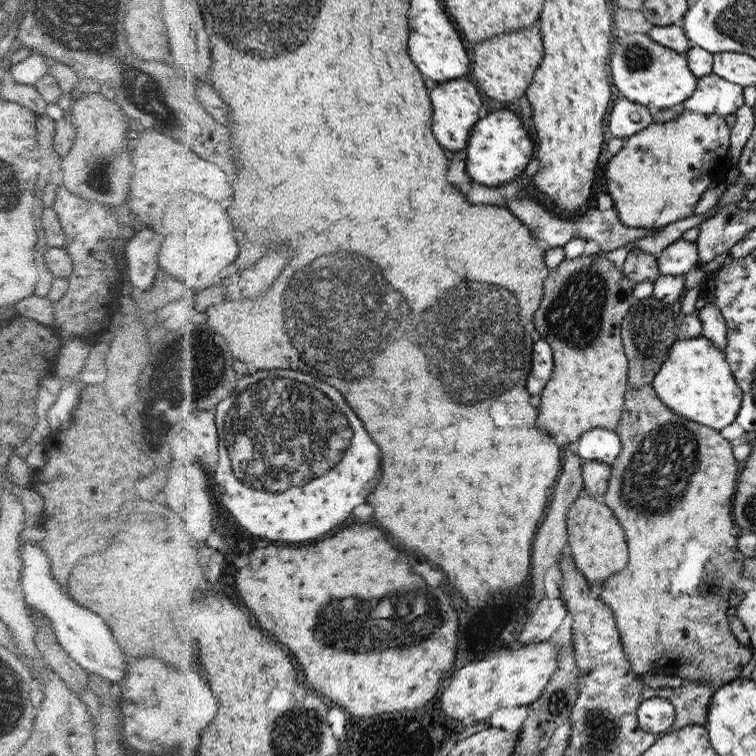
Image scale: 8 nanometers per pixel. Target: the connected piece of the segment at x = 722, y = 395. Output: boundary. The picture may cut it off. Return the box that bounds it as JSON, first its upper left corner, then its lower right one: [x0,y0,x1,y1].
[651,335,745,431]

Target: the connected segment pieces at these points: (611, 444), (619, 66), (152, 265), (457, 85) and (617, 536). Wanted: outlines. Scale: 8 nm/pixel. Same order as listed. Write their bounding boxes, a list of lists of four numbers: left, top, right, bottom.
[[574,428,621,465],[613,34,697,110],[125,226,162,292],[434,79,482,153],[567,494,628,585]]

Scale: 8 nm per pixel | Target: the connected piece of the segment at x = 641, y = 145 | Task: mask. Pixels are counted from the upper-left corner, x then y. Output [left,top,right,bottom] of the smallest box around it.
[607,109,734,229]

